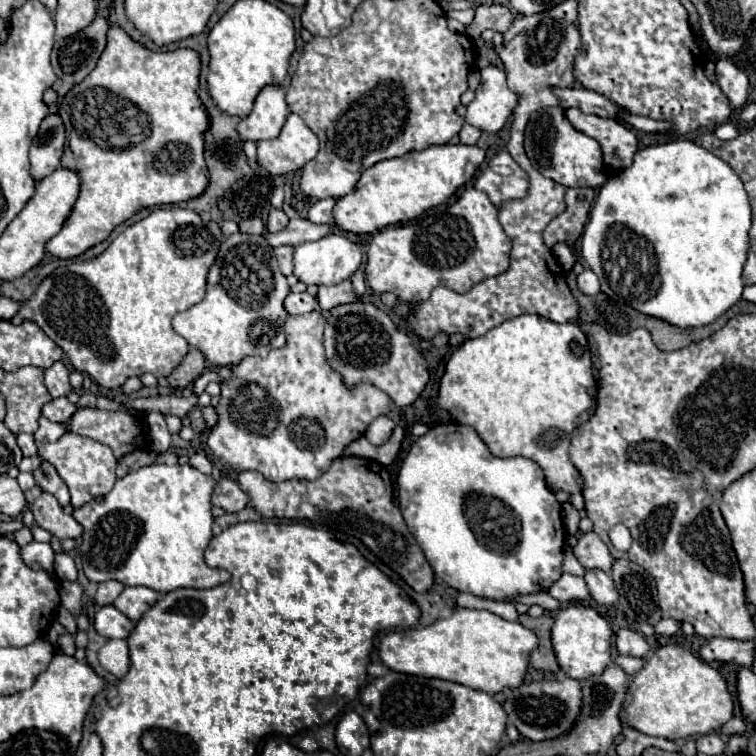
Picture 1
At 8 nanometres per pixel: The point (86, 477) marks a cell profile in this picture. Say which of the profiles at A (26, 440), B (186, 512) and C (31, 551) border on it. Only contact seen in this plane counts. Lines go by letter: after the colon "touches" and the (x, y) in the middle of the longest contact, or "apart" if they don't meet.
A: touches (36, 447)
B: touches (98, 500)
C: apart

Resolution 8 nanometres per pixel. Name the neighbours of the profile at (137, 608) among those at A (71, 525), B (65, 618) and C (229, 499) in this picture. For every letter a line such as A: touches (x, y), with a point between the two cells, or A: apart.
A: apart
B: apart
C: apart

